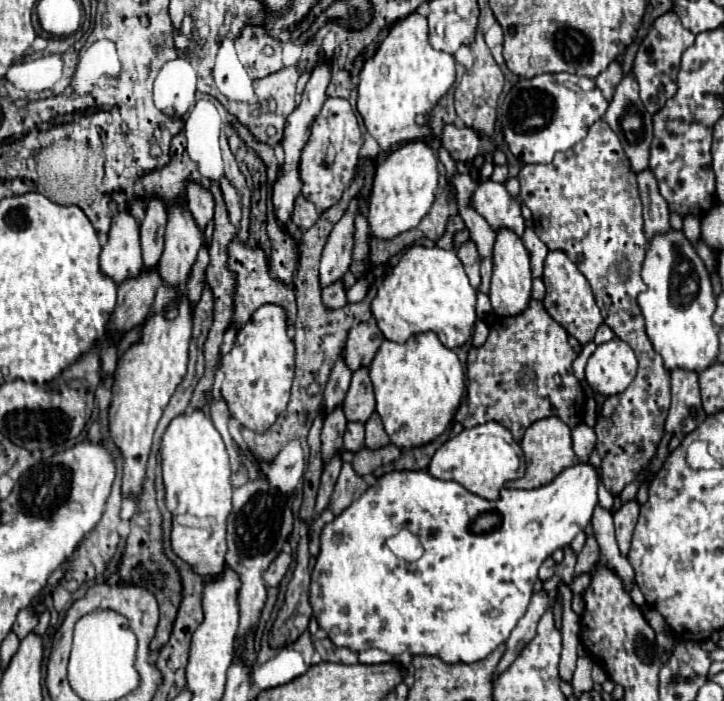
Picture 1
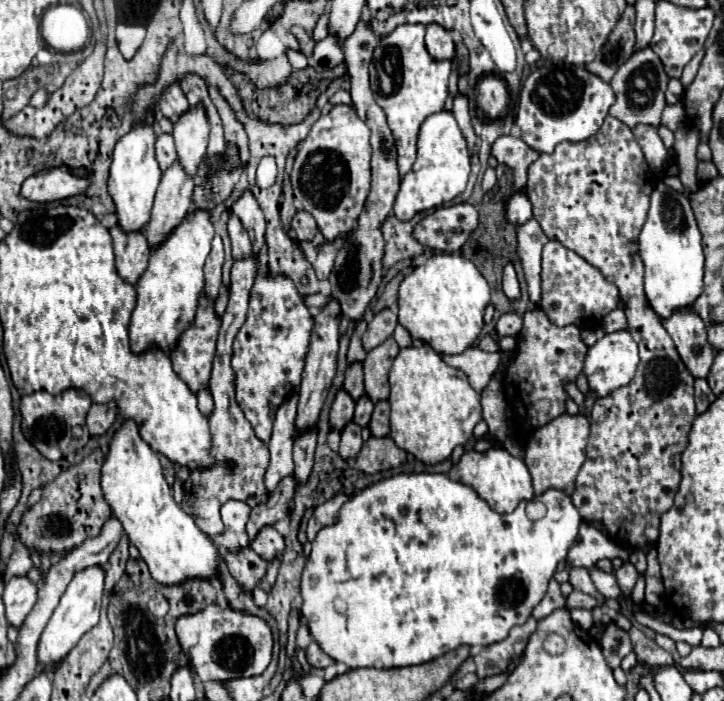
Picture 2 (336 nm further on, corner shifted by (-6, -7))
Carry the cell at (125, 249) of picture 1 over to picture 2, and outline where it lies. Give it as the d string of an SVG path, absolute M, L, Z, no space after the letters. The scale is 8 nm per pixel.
M138 122L114 146L114 160L110 166L108 192L116 204L118 224L124 224L124 228L140 228L142 230L146 226L146 222L150 220L154 194L156 194L160 176L162 176L162 170L154 156L154 142L156 142L154 124Z

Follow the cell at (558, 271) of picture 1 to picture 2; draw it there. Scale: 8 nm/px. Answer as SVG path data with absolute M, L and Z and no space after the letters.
M548 240L542 250L542 302L540 308L556 326L574 324L578 328L600 326L602 318L620 304L618 288L604 278L604 274L578 256L574 250L564 248L558 240Z

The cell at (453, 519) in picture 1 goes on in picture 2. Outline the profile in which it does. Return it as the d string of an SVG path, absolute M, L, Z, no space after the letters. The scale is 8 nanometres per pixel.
M428 472L398 474L398 476L384 478L364 488L340 508L338 522L332 526L324 526L312 542L312 554L306 560L302 582L300 582L300 594L302 594L300 612L304 618L308 618L308 628L310 628L312 638L332 660L344 662L348 668L416 666L416 664L430 662L450 650L456 650L462 644L488 646L488 644L504 640L510 628L524 624L528 616L532 614L532 608L544 598L548 580L552 578L558 560L564 560L568 554L568 548L572 546L572 542L576 542L578 526L582 522L570 496L560 490L546 490L542 496L538 496L538 500L548 506L548 514L540 520L530 520L526 516L526 502L520 502L518 508L510 514L498 514L482 498L478 498L478 494L470 486L450 480L446 474L428 474Z

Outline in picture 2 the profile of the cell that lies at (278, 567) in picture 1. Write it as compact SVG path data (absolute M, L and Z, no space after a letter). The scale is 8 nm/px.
M264 526L256 538L250 540L250 548L264 560L270 560L284 550L284 538L272 526Z

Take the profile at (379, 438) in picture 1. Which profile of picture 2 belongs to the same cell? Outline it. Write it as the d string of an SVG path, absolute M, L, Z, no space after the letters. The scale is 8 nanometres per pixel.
M388 400L376 402L376 408L370 418L370 432L372 436L386 436L390 432L390 404Z

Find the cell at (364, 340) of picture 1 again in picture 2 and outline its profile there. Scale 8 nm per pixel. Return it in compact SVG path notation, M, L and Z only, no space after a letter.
M384 308L378 314L374 314L372 322L368 324L366 334L362 336L364 350L370 352L374 346L382 344L388 336L392 336L392 332L396 328L396 322L398 322L398 318L396 318L396 314L390 308Z

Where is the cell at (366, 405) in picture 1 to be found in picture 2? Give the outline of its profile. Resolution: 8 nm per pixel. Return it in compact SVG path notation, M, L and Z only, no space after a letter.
M386 338L380 346L372 348L364 360L364 384L366 384L366 394L372 398L372 402L386 400L390 394L390 384L388 384L388 372L392 366L392 360L400 352L398 344L394 338Z

